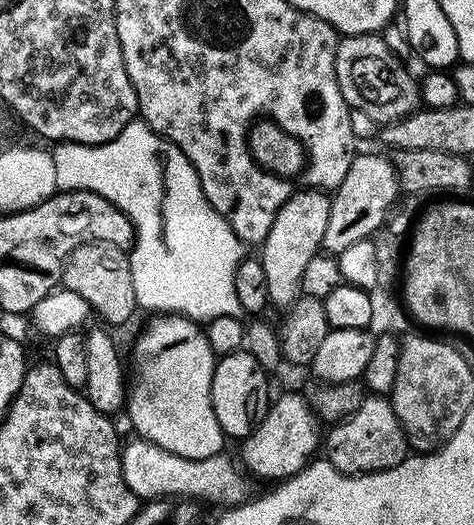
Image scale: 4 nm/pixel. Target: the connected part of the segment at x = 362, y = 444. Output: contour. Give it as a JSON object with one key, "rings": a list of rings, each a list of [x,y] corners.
{"rings":[[[369,394],[362,409],[326,431],[326,458],[334,469],[344,475],[366,475],[370,471],[385,471],[409,458],[408,439],[392,408],[391,398]]]}

